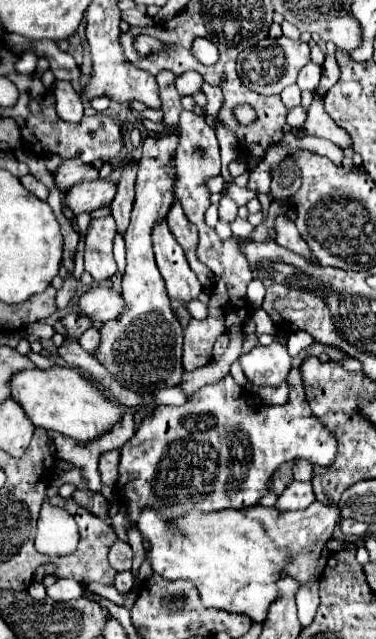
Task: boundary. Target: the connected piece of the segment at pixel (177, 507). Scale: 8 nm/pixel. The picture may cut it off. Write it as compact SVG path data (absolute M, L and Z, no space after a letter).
M295 365L289 373L289 399L285 405L261 405L257 397L241 389L233 377L225 377L219 383L205 385L181 407L157 407L153 409L135 431L135 435L121 447L119 479L115 485L117 499L127 507L133 523L143 507L153 507L165 519L173 533L177 531L175 519L189 511L211 513L221 509L245 509L257 505L267 495L269 481L275 469L289 459L307 459L313 465L331 467L337 457L337 437L317 421L305 401L305 389L301 371Z

